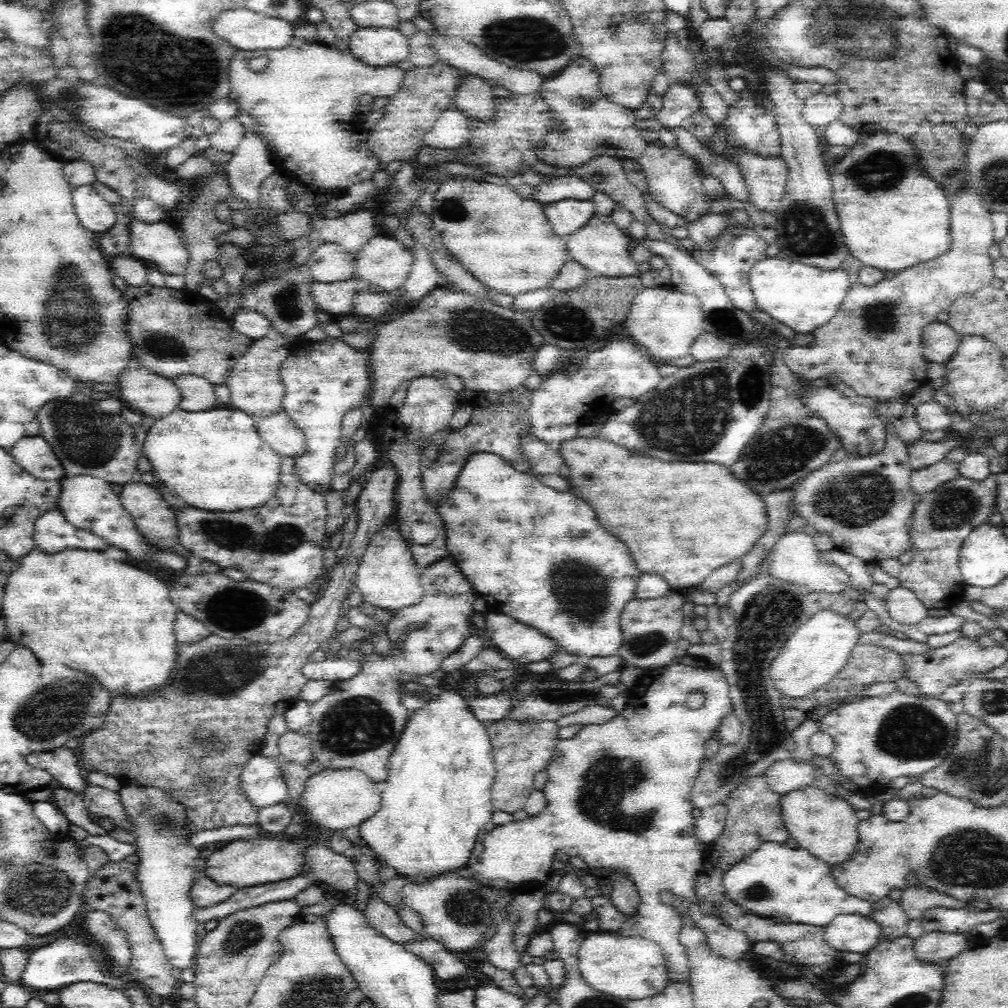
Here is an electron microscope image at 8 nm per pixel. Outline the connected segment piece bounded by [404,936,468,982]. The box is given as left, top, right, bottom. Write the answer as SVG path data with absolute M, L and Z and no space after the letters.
M424 936L416 938L412 942L406 942L404 947L428 963L433 968L435 978L438 978L440 982L448 982L448 980L454 980L454 978L468 973L464 963L454 955L454 952L448 951L437 940Z

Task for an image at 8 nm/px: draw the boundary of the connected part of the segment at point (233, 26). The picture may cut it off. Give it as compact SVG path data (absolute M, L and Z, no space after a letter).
M244 7L221 12L221 15L214 21L214 34L222 40L228 40L236 50L261 53L289 46L295 36L293 25L285 20L266 16Z

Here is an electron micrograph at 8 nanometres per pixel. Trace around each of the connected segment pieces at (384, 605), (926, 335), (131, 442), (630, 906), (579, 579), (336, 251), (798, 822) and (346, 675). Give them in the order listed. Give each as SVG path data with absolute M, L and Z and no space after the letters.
M394 521L378 528L376 536L370 540L360 560L357 573L356 588L362 599L384 610L401 611L421 602L425 594L421 584L421 570L416 565L408 542L401 536Z
M942 317L923 329L921 338L923 356L926 361L944 364L954 356L961 340L962 336L958 335Z
M76 389L67 399L56 399L46 403L37 414L37 421L41 426L43 436L54 454L59 458L66 477L94 476L110 484L127 484L131 482L132 474L136 473L136 465L141 450L136 446L133 425L126 423L120 414L121 404L116 397L98 400L90 395L81 394Z
M606 868L593 869L591 872L601 881L611 886L612 892L609 897L618 911L624 913L626 918L635 915L640 897L634 882L626 877L626 873Z
M479 452L470 456L467 463L462 467L453 489L447 497L440 499L435 504L437 514L442 518L444 530L446 532L446 550L450 553L451 560L462 571L462 575L470 582L478 597L486 602L486 611L496 611L511 617L530 627L540 631L542 635L554 641L561 651L574 655L576 658L583 658L591 661L596 656L611 656L617 653L623 643L621 631L621 614L630 600L634 600L640 572L634 564L634 558L630 556L630 550L624 542L620 542L616 536L600 528L597 516L590 504L578 498L572 491L558 492L554 488L542 484L530 472L520 472L501 456L490 452Z
M320 244L307 258L312 279L331 283L348 280L355 272L355 256L347 253L340 244Z
M815 784L794 790L782 797L781 817L789 838L798 842L799 848L810 851L812 856L832 866L844 863L855 855L859 839L859 822L854 809L844 800L828 794Z
M346 656L337 660L306 662L300 669L307 680L328 680L333 683L353 679L362 672L362 664L360 661Z

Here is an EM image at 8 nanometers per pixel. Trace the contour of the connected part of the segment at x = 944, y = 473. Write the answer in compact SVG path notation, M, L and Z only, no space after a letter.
M947 459L931 464L930 466L912 471L910 474L910 489L917 499L932 492L946 481L960 477L960 463Z

